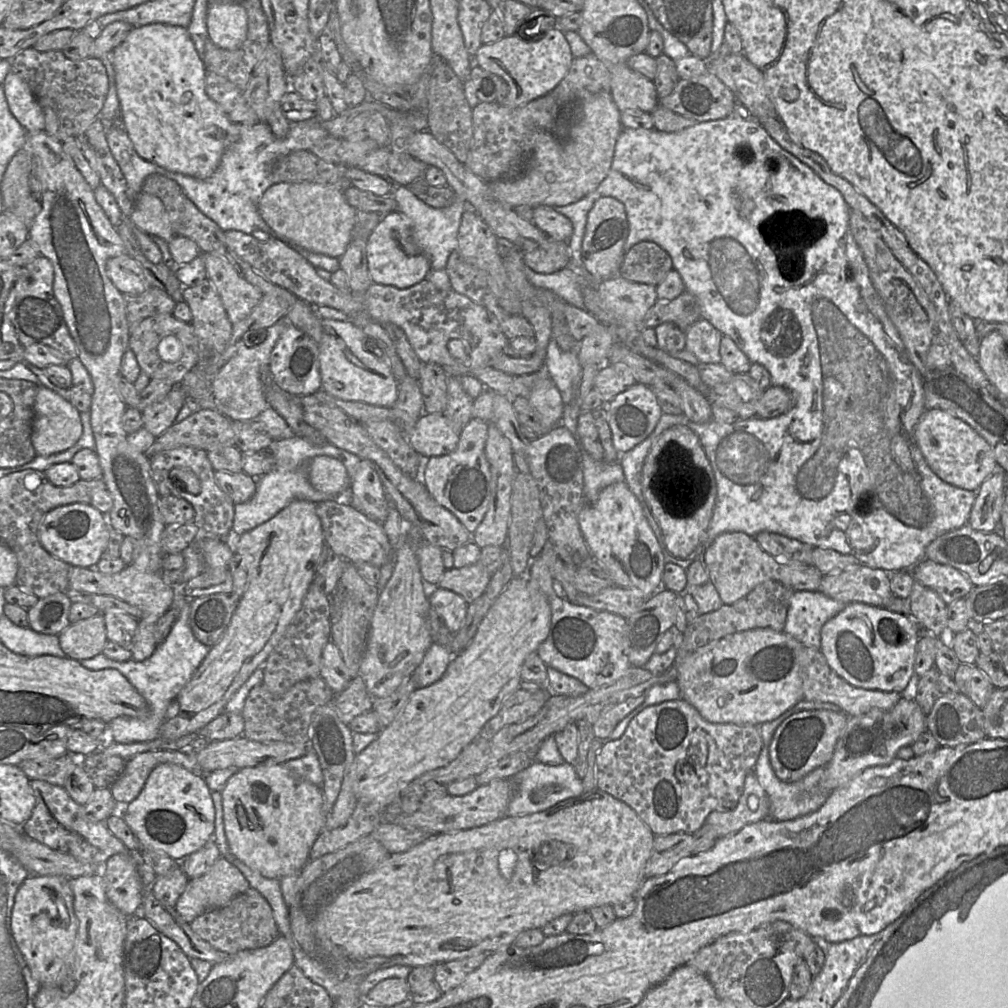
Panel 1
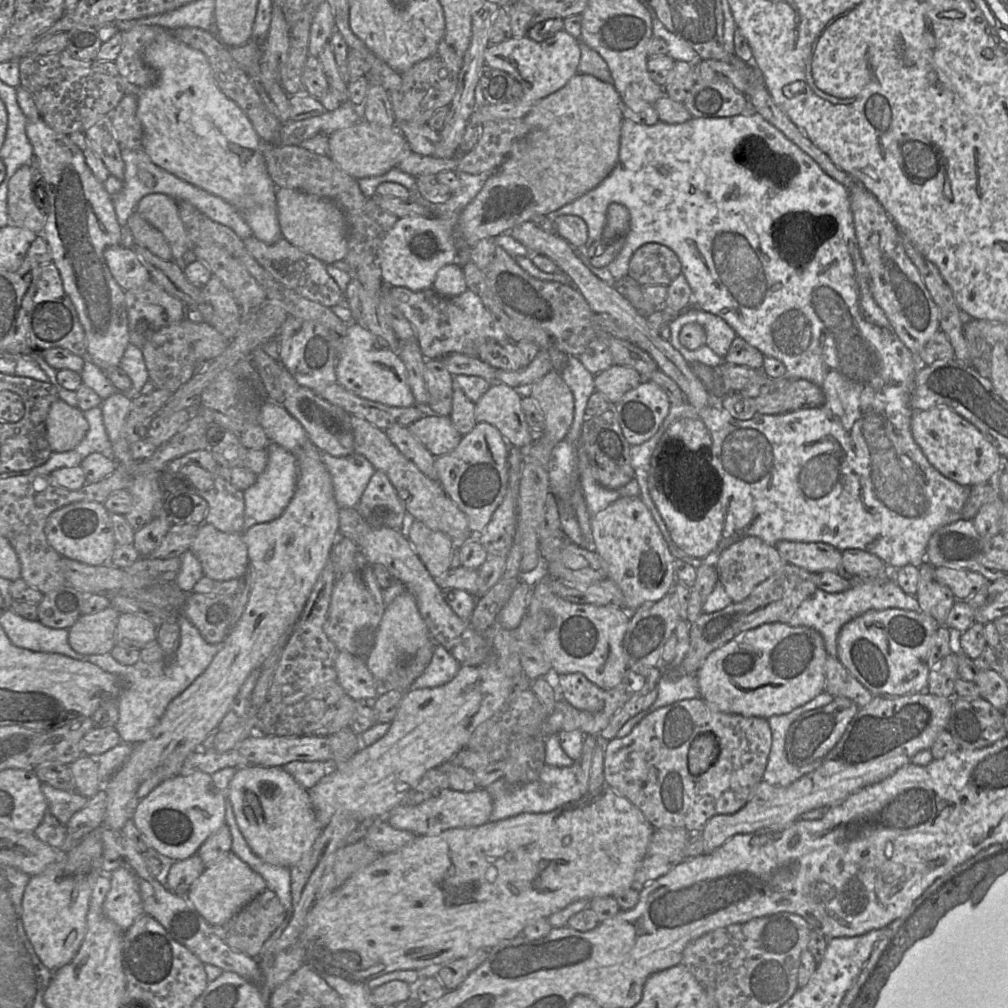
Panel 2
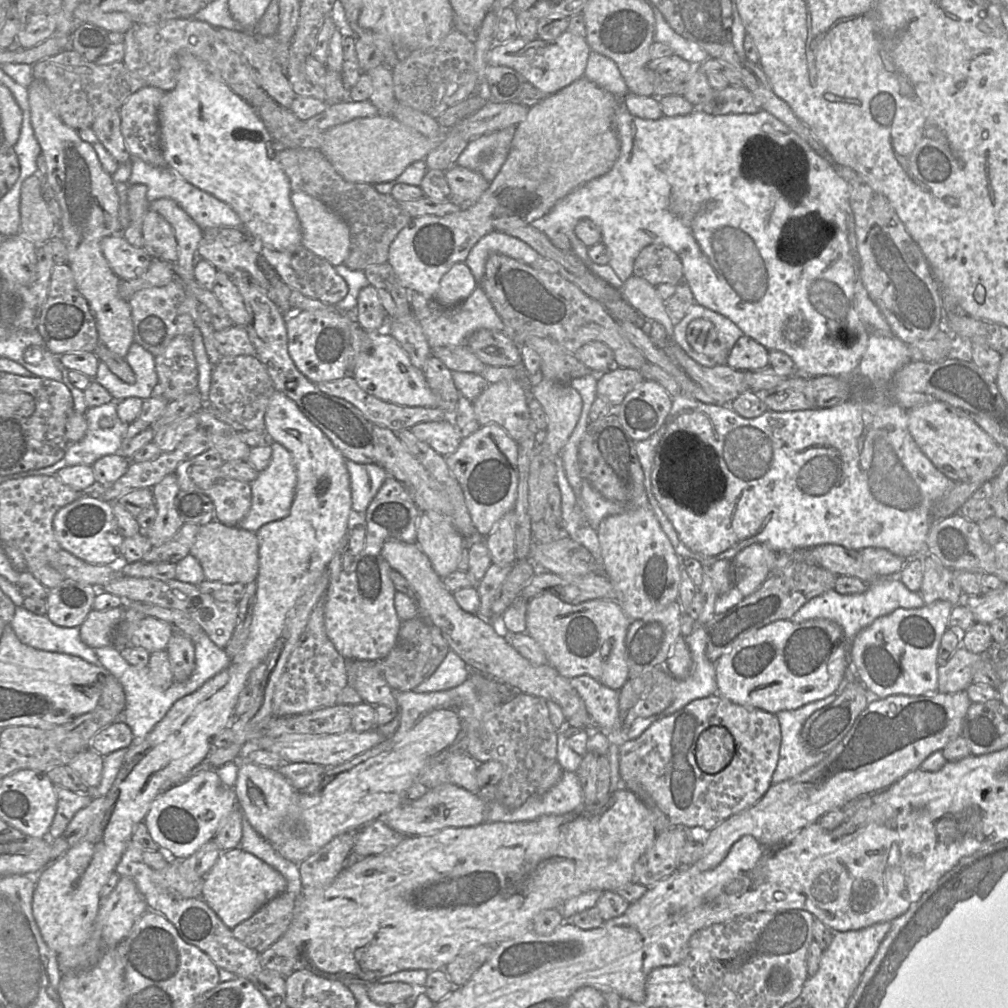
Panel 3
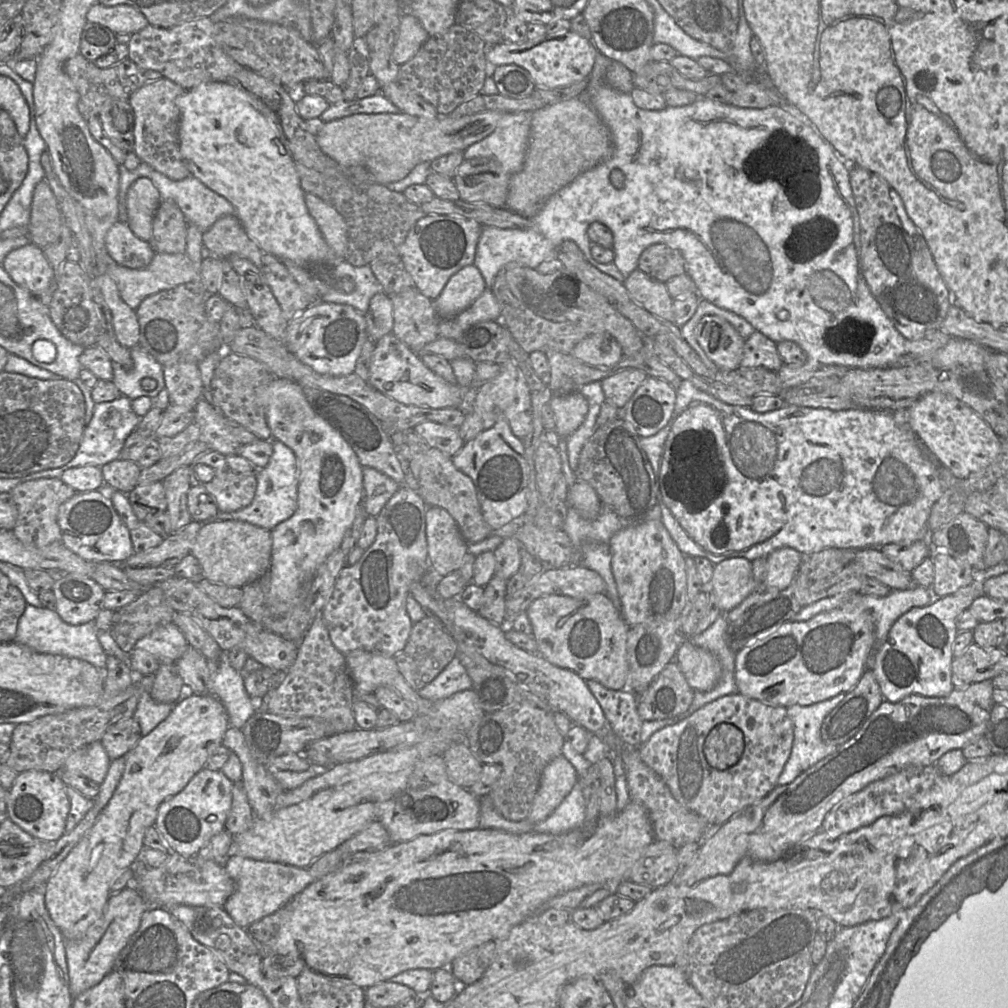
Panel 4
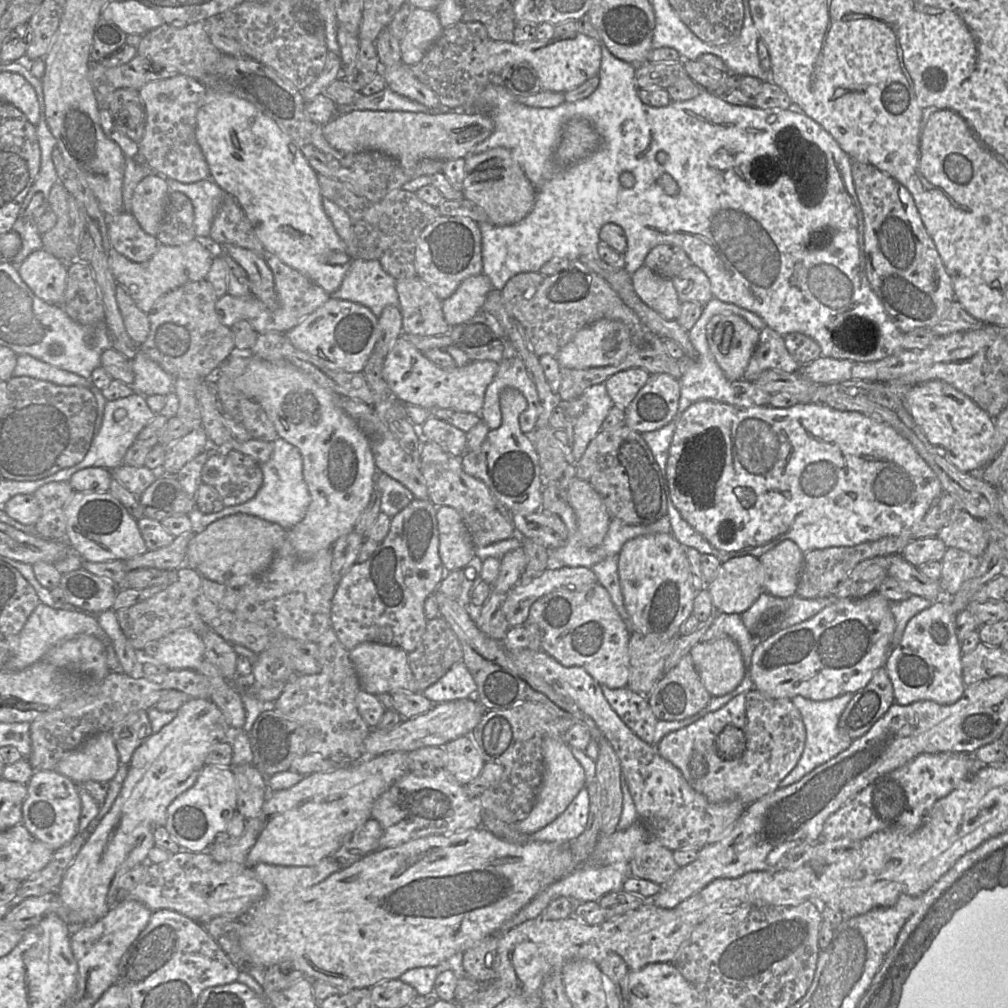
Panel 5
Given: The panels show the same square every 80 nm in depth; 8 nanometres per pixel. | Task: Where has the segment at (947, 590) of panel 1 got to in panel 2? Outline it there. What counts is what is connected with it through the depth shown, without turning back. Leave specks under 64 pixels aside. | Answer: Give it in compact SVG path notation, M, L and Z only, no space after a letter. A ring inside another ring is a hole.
M936 567L935 580L950 588L957 601L966 601L991 583L983 575L967 569Z

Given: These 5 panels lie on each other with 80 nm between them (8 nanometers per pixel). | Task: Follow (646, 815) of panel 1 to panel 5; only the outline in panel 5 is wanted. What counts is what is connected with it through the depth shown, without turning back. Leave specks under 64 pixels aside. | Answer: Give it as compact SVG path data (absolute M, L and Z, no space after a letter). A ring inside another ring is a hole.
M752 689L743 692L717 711L706 714L696 722L665 735L657 744L659 754L671 762L682 774L688 784L709 802L722 803L739 800L745 805L767 796L779 788L779 783L798 763L806 741L806 729L801 714L790 699L774 699ZM733 726L742 731L745 748L739 758L725 760L719 755L717 738L721 731Z

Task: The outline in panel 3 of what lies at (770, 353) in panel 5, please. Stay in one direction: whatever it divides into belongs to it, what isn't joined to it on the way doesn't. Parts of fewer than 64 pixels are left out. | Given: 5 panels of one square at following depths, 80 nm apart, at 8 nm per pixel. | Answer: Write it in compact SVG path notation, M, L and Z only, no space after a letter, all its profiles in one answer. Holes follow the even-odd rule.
M743 335L731 349L726 365L740 371L760 370L769 366L769 353L756 340Z

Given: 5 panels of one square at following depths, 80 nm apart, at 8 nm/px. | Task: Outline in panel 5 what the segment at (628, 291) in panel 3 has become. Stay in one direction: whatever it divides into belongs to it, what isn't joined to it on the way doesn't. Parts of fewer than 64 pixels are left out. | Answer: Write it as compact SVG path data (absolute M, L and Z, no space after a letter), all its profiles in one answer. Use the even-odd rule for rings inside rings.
M647 266L631 274L635 293L648 307L668 320L677 320L681 301L672 279L657 275Z

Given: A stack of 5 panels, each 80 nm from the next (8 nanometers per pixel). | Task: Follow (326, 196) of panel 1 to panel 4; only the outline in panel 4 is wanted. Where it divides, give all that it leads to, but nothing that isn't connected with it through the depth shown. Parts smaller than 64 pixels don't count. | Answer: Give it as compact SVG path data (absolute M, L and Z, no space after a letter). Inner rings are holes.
M305 193L304 200L327 245L338 258L344 260L348 243L345 219L331 205L313 194Z

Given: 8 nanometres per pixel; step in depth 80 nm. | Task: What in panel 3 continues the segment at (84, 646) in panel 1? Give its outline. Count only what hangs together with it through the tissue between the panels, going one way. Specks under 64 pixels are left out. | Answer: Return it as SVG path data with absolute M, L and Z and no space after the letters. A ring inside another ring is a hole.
M124 607L92 610L79 627L82 642L94 650L113 645L114 630L123 616Z

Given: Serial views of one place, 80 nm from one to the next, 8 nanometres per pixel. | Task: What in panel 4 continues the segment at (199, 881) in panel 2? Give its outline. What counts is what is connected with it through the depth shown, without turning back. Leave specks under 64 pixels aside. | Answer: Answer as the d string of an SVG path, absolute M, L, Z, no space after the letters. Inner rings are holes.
M229 854L222 863L235 885L234 892L225 902L223 909L242 928L247 928L252 923L274 913L316 881L308 868L259 861L237 854Z

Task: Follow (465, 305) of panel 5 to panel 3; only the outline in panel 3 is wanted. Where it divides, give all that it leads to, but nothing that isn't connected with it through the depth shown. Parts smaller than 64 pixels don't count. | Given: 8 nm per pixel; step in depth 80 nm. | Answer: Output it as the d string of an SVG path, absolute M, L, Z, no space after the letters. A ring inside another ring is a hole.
M455 263L440 280L436 303L444 307L457 305L467 299L478 286L469 267Z

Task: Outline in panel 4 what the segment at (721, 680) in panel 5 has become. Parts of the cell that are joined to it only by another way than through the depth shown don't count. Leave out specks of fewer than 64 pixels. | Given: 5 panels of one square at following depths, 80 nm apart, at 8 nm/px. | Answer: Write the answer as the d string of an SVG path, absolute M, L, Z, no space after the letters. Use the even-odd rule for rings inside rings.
M687 639L679 645L674 660L695 692L712 690L722 675L718 659Z

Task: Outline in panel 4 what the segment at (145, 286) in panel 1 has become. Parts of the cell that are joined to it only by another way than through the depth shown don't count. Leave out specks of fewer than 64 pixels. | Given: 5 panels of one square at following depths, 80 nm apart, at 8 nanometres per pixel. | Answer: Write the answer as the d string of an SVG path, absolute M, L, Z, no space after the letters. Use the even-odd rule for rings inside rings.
M120 220L107 231L105 247L113 262L132 269L147 267L155 254L149 241L138 238L128 222Z

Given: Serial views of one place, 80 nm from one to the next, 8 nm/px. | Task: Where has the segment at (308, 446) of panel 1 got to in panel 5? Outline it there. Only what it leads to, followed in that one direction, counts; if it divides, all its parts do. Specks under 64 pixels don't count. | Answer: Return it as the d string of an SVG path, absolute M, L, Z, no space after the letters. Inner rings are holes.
M280 437L276 438L272 444L273 451L270 459L263 464L258 464L263 473L263 483L257 494L243 504L225 507L220 512L210 514L197 512L197 519L202 527L207 527L217 520L239 513L253 515L279 524L285 530L289 530L302 520L310 503L310 495L303 478L300 451Z

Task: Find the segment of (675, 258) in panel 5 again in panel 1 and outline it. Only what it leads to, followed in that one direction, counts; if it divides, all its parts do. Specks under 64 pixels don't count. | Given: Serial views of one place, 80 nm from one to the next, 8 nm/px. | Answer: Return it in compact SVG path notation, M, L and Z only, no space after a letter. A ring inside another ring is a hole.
M641 241L624 255L619 274L626 280L657 286L674 269L671 255L657 243Z

